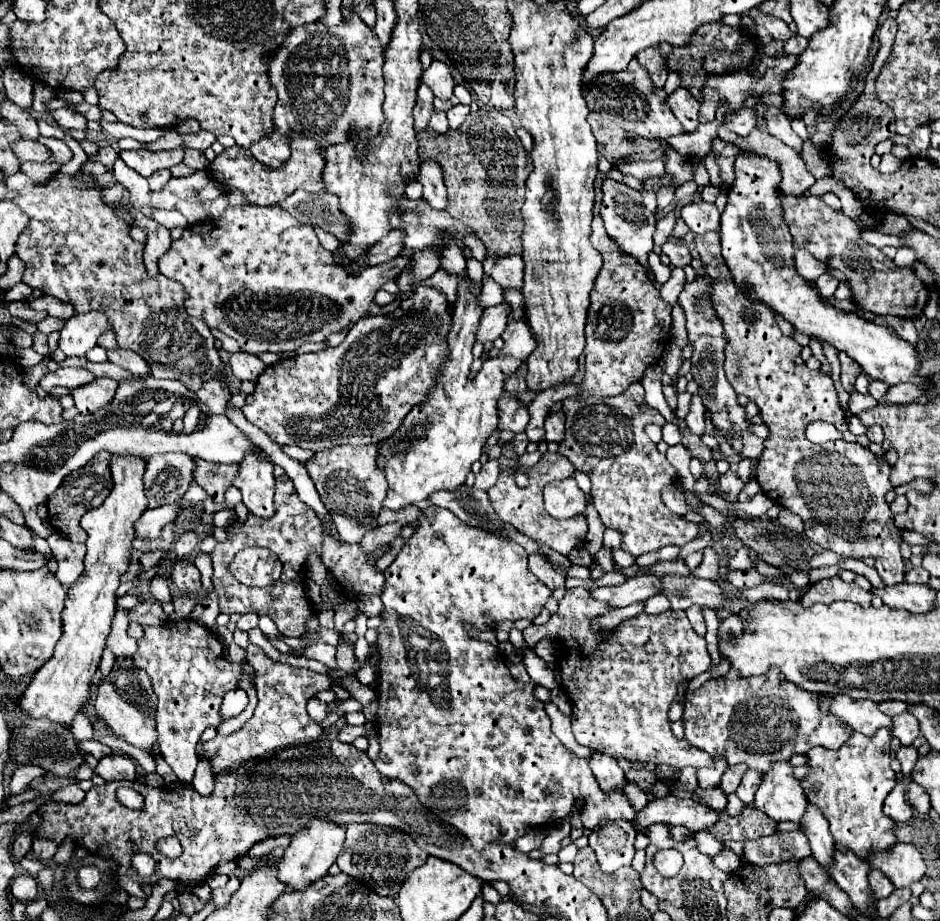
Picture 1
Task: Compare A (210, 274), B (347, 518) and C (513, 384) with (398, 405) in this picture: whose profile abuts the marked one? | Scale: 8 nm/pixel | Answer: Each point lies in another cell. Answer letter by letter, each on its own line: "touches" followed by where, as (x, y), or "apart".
A: touches (365, 316)
B: touches (346, 443)
C: apart

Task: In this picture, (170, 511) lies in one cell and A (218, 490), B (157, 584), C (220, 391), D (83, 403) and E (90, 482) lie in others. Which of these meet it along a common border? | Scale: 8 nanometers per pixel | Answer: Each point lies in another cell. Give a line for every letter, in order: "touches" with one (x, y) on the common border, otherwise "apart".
A: apart
B: apart
C: apart
D: apart
E: apart

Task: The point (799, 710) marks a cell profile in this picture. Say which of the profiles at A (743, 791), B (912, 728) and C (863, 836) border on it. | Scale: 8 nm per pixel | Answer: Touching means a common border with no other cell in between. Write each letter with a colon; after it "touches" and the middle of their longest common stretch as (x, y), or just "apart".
A: touches (756, 769)
B: apart
C: touches (830, 748)

